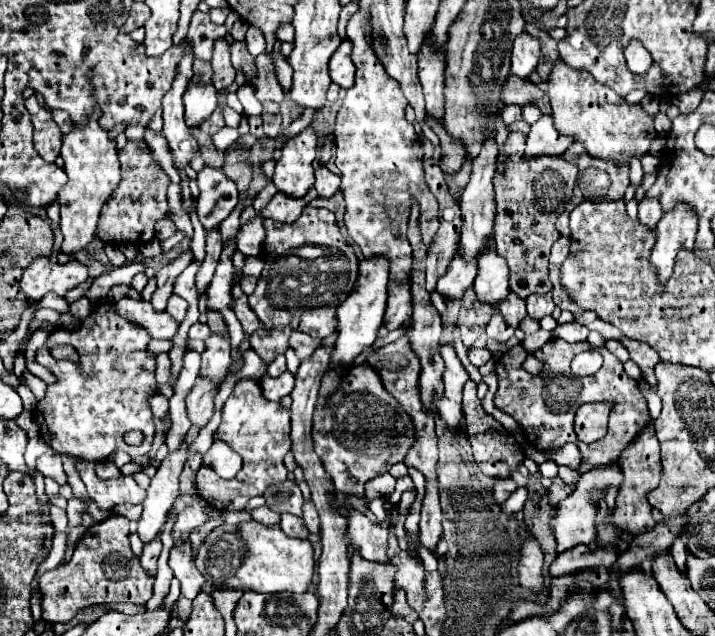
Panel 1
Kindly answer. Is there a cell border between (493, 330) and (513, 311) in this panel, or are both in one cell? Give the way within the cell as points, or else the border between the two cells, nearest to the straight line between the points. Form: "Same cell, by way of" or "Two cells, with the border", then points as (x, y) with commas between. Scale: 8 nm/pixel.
Two cells, with the border (498, 311), (500, 312), (500, 315), (503, 315), (505, 317), (507, 324), (516, 329)

